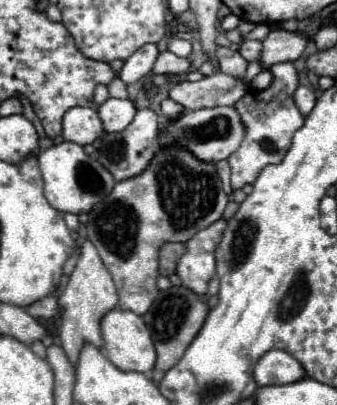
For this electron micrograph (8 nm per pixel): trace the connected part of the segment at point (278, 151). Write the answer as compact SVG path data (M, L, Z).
M292 62L274 64L270 72L274 74L274 82L270 84L270 88L262 92L250 90L234 104L246 126L246 138L242 140L240 148L228 158L230 168L232 168L232 188L234 190L244 188L246 184L252 184L262 172L262 168L282 162L282 158L286 156L286 150L290 148L294 132L304 122L304 116L298 112L294 104L294 90L298 88L298 74L296 74L294 64Z

